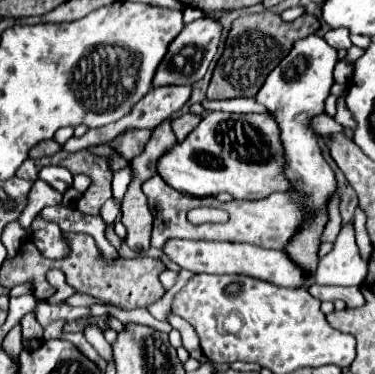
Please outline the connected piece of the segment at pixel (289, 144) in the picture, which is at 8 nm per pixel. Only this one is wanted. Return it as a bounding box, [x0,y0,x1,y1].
[255,33,339,275]

